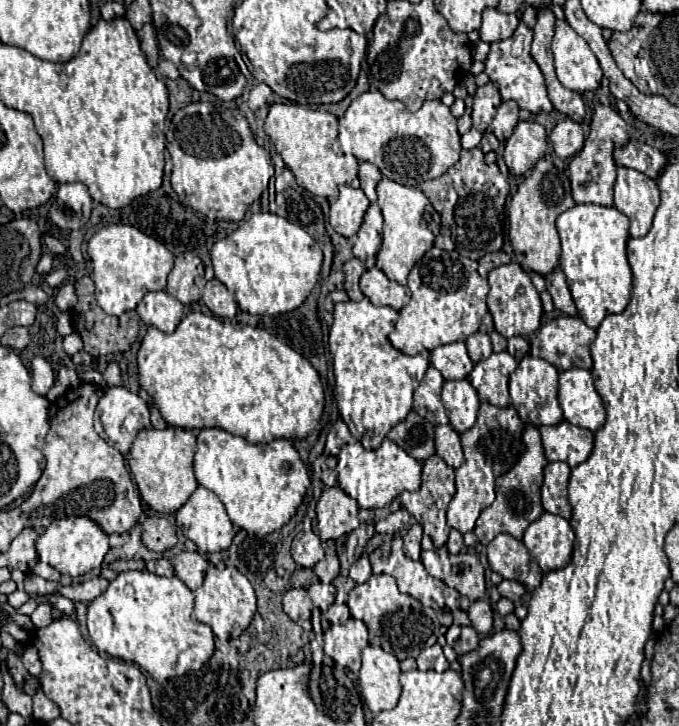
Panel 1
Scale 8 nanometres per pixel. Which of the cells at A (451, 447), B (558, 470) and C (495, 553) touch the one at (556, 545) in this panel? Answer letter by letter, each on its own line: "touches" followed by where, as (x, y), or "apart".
A: apart
B: touches (557, 514)
C: touches (527, 550)

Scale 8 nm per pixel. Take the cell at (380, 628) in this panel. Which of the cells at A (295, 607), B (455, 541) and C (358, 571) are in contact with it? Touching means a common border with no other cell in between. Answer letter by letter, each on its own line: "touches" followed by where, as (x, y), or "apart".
A: apart
B: apart
C: touches (365, 581)

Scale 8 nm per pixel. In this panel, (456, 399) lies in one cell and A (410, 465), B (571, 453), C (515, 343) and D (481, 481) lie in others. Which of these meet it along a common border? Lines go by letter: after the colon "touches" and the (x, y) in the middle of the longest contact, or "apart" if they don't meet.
A: apart
B: apart
C: apart
D: touches (476, 420)

